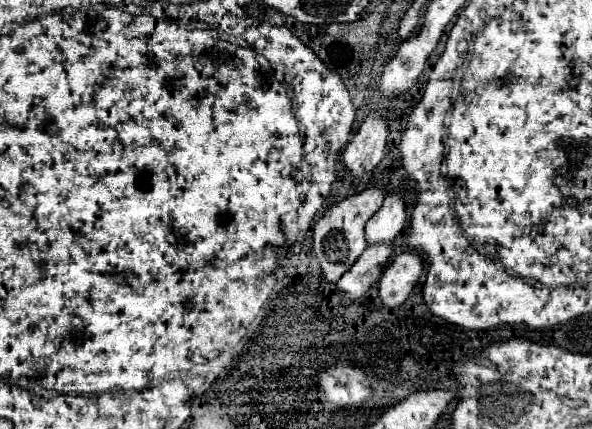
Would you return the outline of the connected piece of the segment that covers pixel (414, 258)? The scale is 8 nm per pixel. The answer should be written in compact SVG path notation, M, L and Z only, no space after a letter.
M405 251L395 255L395 259L387 265L379 281L379 297L383 305L387 307L401 305L417 285L423 273L423 267L425 267L425 261L415 251Z

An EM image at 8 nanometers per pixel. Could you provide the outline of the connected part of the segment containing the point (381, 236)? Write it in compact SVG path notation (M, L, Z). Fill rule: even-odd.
M389 193L383 201L383 207L369 219L365 233L367 243L381 243L393 241L405 227L407 211L405 211L405 195L403 193Z

